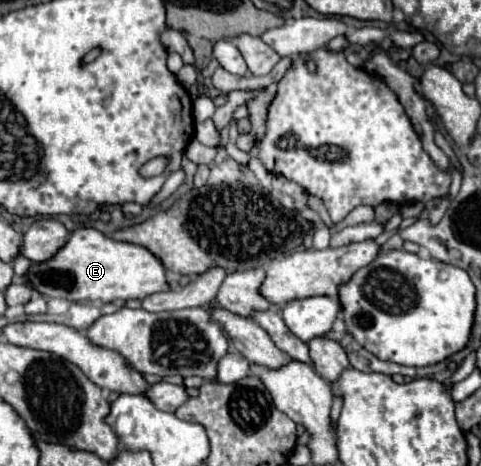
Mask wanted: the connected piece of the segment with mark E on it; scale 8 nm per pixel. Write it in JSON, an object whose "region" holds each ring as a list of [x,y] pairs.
{"region":[[[94,227],[74,229],[54,257],[42,263],[32,263],[26,279],[42,297],[62,297],[68,301],[88,299],[110,303],[114,299],[146,299],[152,293],[168,289],[164,267],[148,249],[134,243],[114,241]]]}

